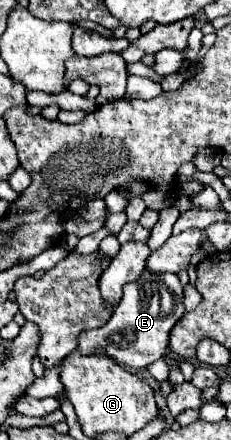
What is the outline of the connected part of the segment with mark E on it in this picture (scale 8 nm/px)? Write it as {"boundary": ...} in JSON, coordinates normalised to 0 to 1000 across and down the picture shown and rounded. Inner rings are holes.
{"boundary":[[[628,616],[532,661],[532,680],[446,743],[342,757],[333,798],[351,798],[359,807],[446,798],[481,816],[550,834],[628,839],[732,798],[732,757],[801,711],[792,652],[775,648],[766,625],[671,625],[654,616]]]}

